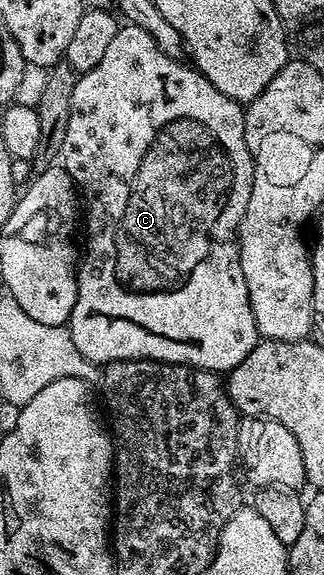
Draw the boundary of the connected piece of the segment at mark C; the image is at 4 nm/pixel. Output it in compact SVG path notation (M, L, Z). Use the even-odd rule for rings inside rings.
M127 23L125 26L119 27L116 38L112 38L112 42L108 46L108 50L104 53L104 58L100 58L97 66L92 66L92 70L81 73L75 82L75 89L72 93L71 114L68 119L68 130L65 131L63 146L60 151L60 164L65 168L68 175L74 179L75 189L80 193L81 199L84 201L84 224L86 220L86 252L81 253L80 263L78 265L78 289L76 290L76 306L70 315L69 329L72 342L76 342L76 350L80 350L80 354L84 354L84 358L88 358L93 364L105 366L116 362L117 360L159 360L160 362L168 362L169 364L187 364L193 368L203 368L209 372L217 372L219 374L229 374L233 368L240 366L240 362L244 362L244 358L248 358L248 354L252 354L252 350L260 342L258 327L256 326L256 318L252 314L252 306L248 298L248 282L244 282L244 270L240 266L240 258L238 257L238 227L242 225L244 218L244 210L248 206L248 198L252 190L252 182L254 181L254 163L250 157L250 151L246 145L244 138L244 122L246 114L243 105L237 100L228 98L224 94L220 94L220 90L216 90L216 86L212 86L212 82L208 82L208 78L202 75L197 68L189 63L181 64L181 59L164 54L164 50L160 50L160 46L156 46L156 42L152 42L152 34L145 32L140 26Z

